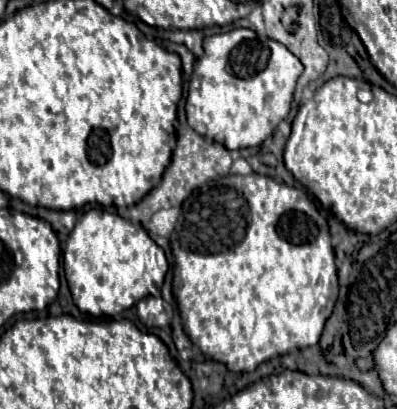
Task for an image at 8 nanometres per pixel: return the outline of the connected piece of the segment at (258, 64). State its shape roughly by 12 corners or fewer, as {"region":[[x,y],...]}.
{"region":[[251,29],[203,41],[187,123],[255,147],[289,115],[301,61]]}

